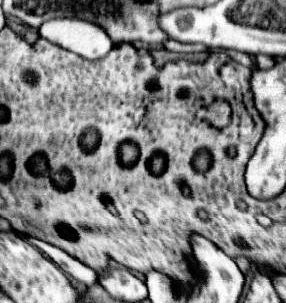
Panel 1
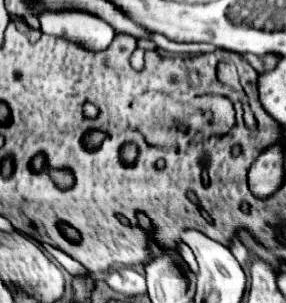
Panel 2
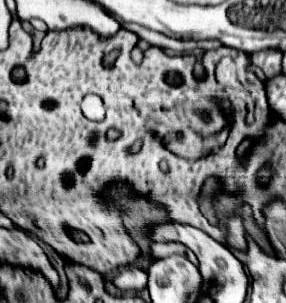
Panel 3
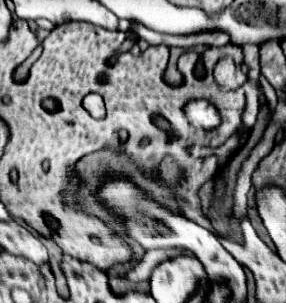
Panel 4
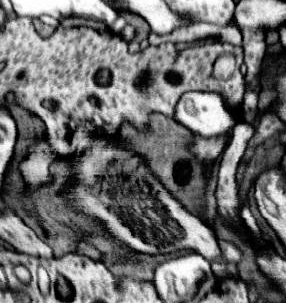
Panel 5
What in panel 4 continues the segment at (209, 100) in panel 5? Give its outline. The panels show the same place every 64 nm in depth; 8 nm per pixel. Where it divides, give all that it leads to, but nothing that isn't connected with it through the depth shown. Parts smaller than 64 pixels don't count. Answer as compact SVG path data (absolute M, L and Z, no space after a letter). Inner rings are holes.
M190 100L184 106L184 116L194 128L200 128L200 130L214 130L222 122L220 112L208 100Z

